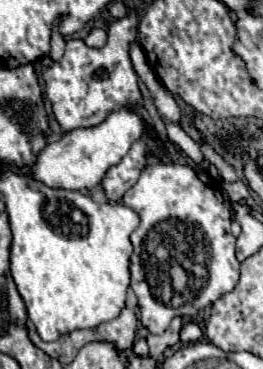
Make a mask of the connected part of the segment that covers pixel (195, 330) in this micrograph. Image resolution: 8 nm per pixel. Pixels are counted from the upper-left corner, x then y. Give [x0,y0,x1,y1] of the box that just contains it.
[180,322,202,344]

